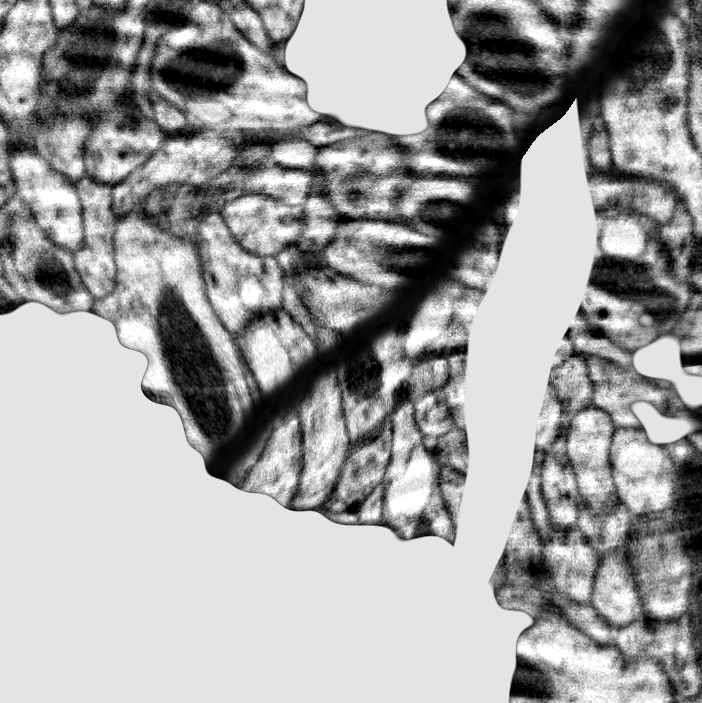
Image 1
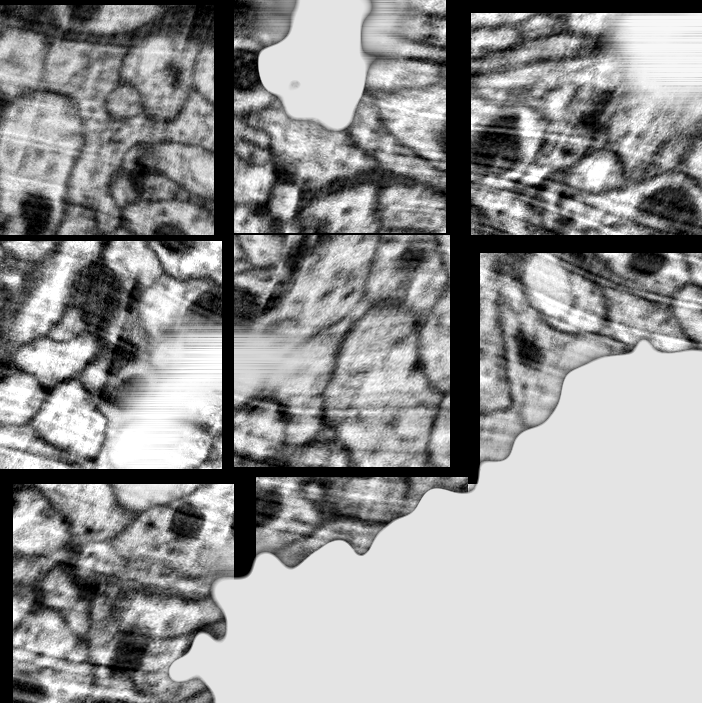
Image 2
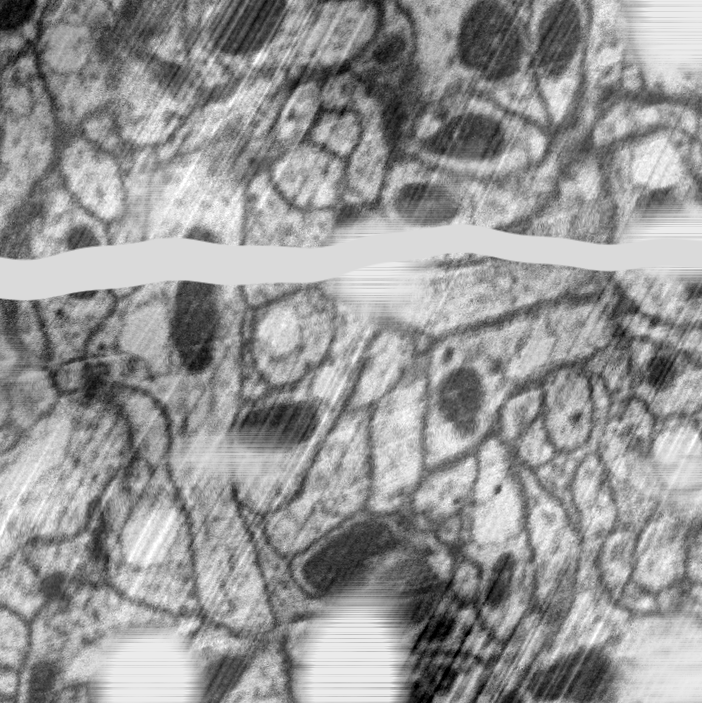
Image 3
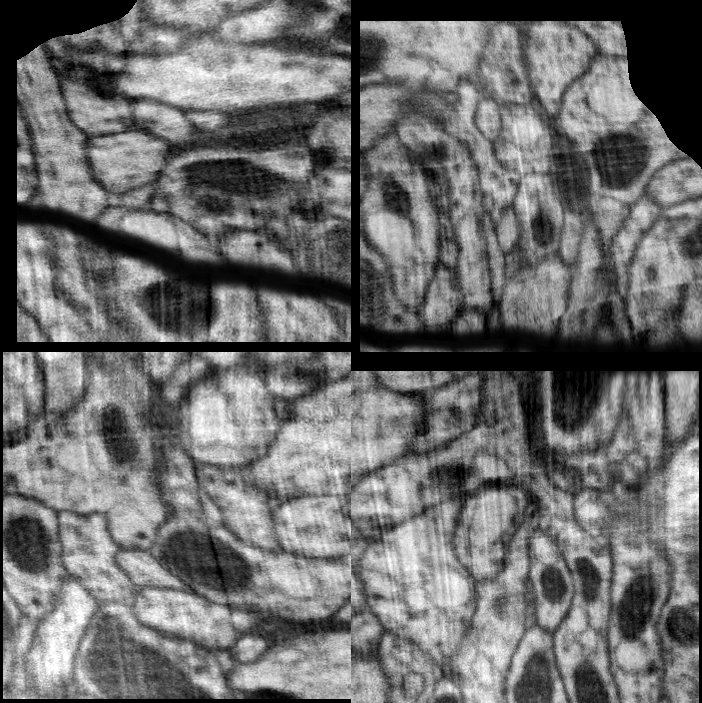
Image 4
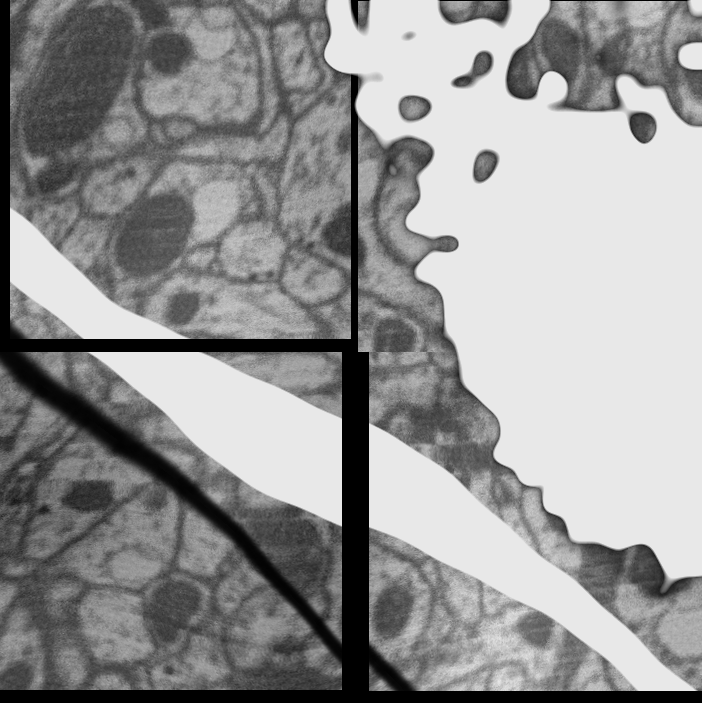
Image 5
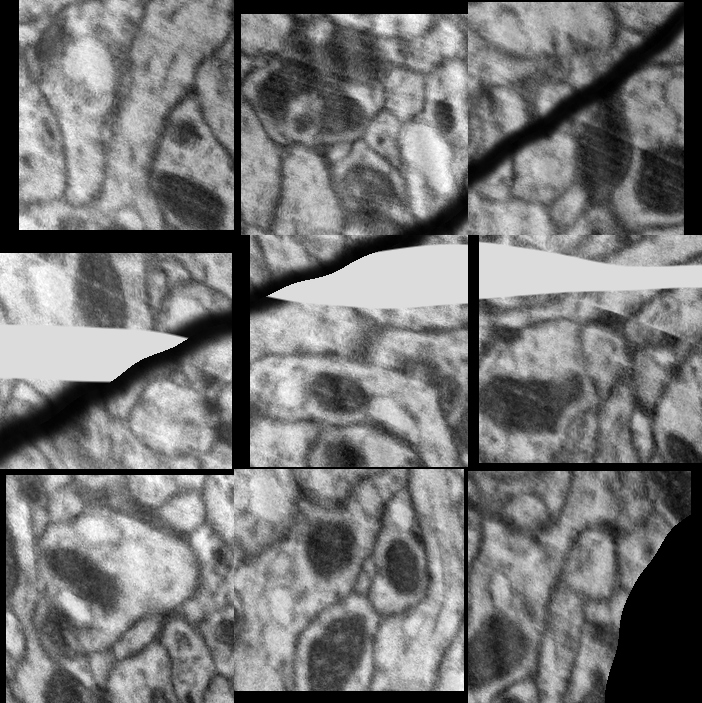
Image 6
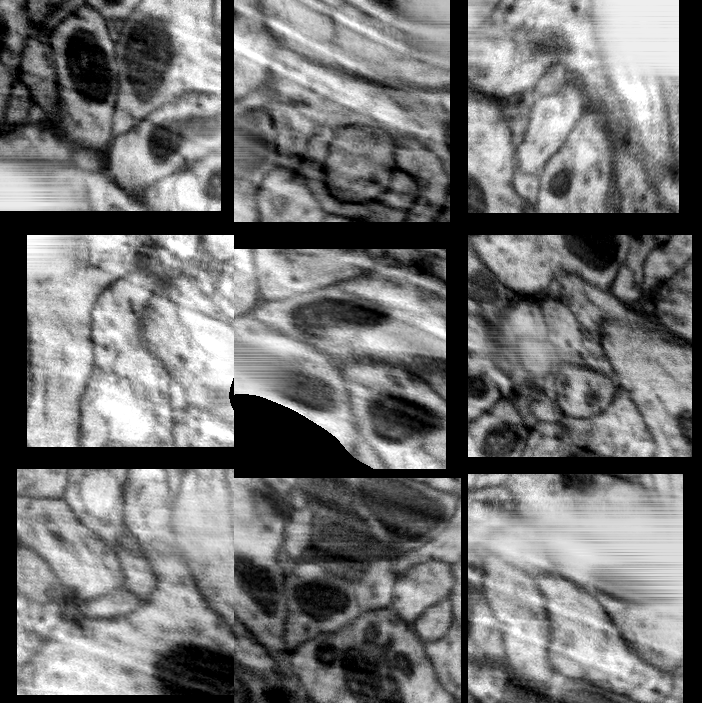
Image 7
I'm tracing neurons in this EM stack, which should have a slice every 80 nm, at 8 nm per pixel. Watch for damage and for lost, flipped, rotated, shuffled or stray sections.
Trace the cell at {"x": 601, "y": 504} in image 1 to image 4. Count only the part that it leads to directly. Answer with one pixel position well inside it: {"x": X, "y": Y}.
{"x": 508, "y": 232}

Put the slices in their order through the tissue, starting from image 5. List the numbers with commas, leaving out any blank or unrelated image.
5, 2, 4, 6, 1, 3, 7

